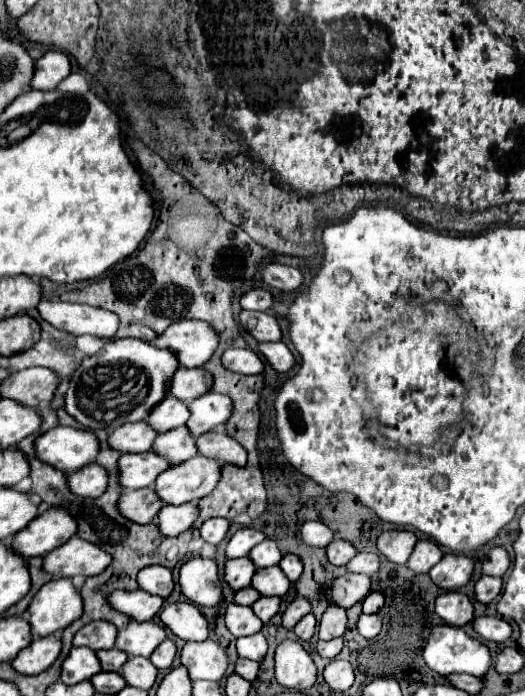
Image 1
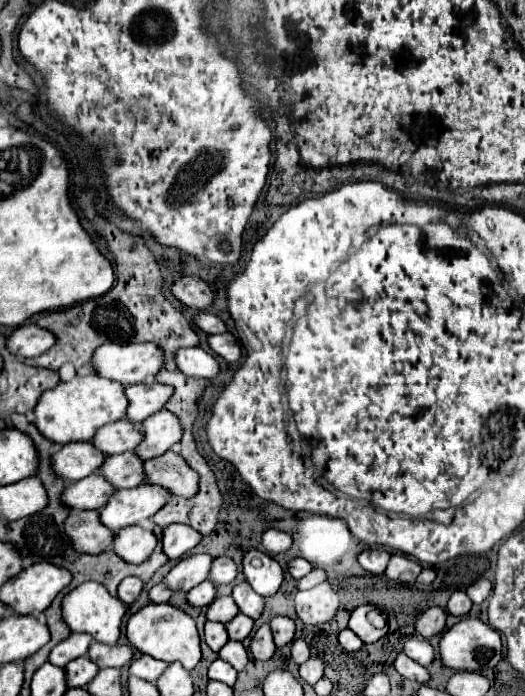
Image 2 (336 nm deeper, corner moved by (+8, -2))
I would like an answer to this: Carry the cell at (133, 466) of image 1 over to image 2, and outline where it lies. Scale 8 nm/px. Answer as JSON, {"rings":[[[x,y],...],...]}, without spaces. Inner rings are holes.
{"rings":[[[94,473],[92,477],[86,477],[84,481],[74,481],[72,485],[66,483],[64,493],[60,497],[60,503],[68,507],[70,511],[74,509],[102,509],[104,501],[114,493],[112,485],[100,477],[100,473]]]}

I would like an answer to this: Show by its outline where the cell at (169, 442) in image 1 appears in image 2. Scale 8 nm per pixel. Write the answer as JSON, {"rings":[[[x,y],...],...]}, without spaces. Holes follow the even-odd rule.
{"rings":[[[128,451],[108,455],[100,467],[100,473],[114,489],[126,489],[140,485],[140,469],[142,461],[136,457],[136,453]]]}

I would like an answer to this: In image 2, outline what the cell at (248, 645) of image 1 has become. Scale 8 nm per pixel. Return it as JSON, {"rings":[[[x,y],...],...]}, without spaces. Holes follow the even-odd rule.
{"rings":[[[228,641],[222,649],[220,649],[220,659],[224,659],[226,663],[230,663],[236,671],[242,671],[248,663],[248,655],[246,655],[246,649],[240,641]]]}

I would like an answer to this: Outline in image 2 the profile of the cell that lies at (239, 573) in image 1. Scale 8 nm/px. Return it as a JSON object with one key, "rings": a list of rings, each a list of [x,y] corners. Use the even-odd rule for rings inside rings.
{"rings":[[[202,581],[200,585],[196,585],[196,589],[190,589],[186,593],[186,601],[192,607],[206,607],[212,603],[214,597],[216,597],[216,587],[212,585],[212,581]]]}

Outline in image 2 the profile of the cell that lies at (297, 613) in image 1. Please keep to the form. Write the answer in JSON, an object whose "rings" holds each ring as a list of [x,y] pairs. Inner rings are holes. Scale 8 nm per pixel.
{"rings":[[[262,625],[262,627],[254,633],[254,637],[252,637],[252,641],[250,641],[250,653],[252,653],[252,657],[254,657],[256,661],[268,661],[268,659],[274,655],[276,645],[274,645],[274,639],[272,639],[270,633],[272,633],[272,631],[270,631],[270,625]]]}

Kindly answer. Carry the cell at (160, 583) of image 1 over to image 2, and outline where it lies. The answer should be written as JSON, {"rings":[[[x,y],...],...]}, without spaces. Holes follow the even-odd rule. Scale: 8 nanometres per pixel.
{"rings":[[[128,577],[128,579],[124,579],[124,581],[118,585],[118,597],[120,597],[126,605],[130,605],[130,603],[134,603],[136,597],[140,595],[142,585],[144,585],[144,583],[142,583],[140,579]]]}

